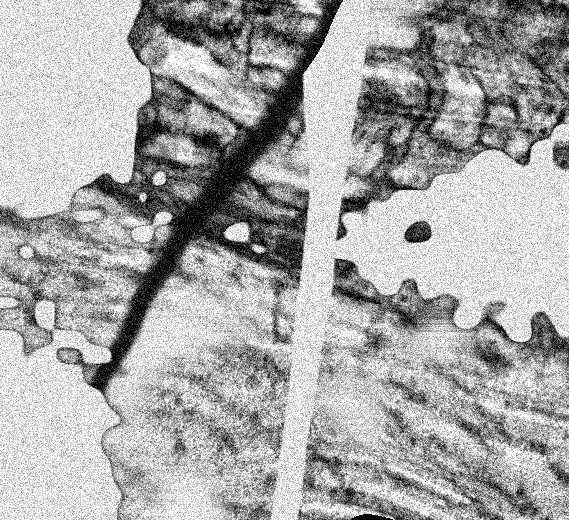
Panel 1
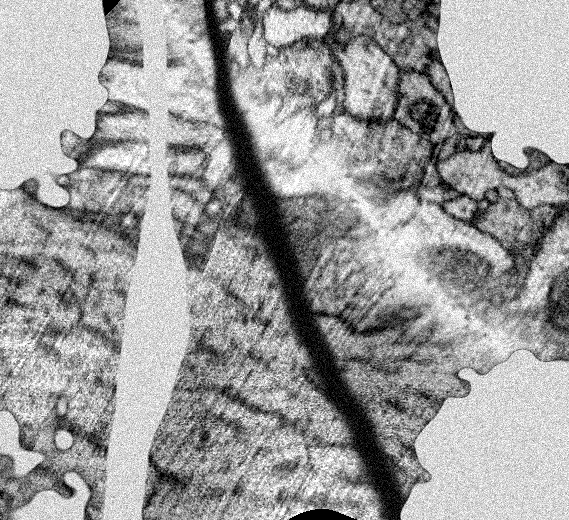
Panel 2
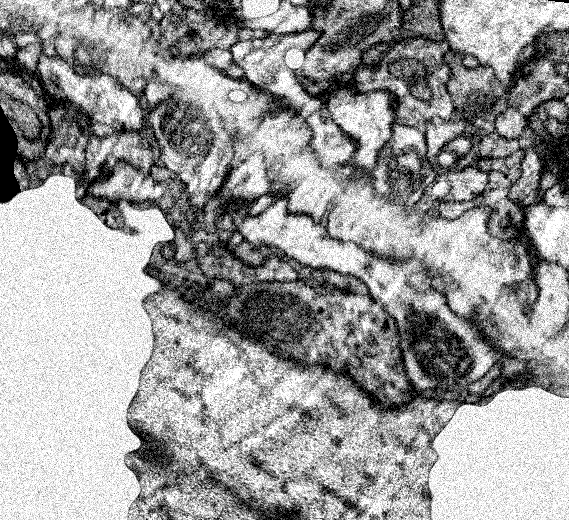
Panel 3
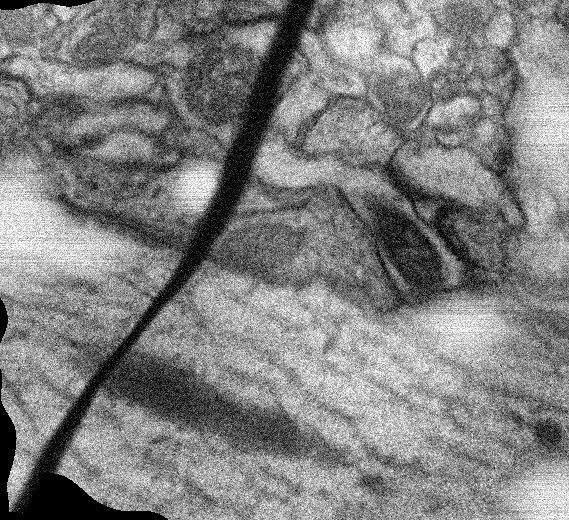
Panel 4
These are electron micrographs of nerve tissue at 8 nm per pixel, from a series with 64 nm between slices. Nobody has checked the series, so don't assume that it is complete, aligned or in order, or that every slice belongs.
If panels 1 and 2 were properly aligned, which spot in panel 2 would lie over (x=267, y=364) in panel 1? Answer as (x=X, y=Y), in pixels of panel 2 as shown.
(x=294, y=370)

